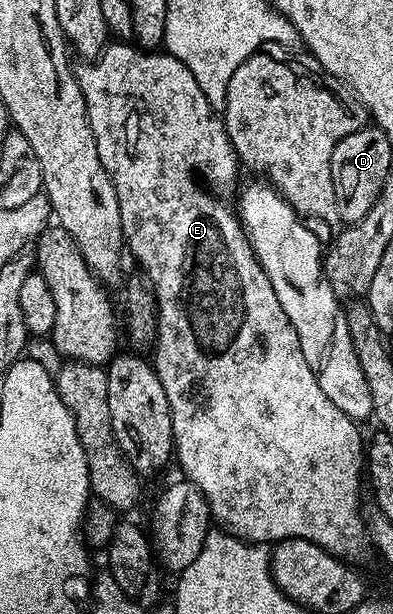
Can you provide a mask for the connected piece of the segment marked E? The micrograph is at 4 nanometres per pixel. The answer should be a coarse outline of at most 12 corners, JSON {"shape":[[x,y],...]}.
{"shape":[[181,60],[78,67],[157,296],[173,458],[236,538],[369,550],[321,392]]}

